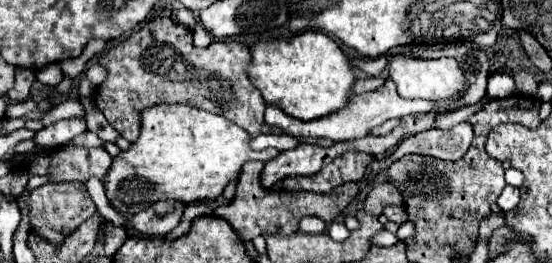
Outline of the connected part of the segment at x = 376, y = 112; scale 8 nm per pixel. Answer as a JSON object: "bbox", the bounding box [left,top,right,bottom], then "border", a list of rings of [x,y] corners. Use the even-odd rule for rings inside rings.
{"bbox":[266,79,434,141],"border":[[[388,79],[380,89],[360,93],[354,97],[354,105],[346,109],[346,113],[340,113],[338,117],[328,117],[328,121],[298,121],[294,117],[288,117],[280,107],[276,105],[266,105],[266,123],[270,127],[280,127],[286,135],[292,135],[296,139],[306,139],[306,137],[326,137],[332,141],[350,141],[350,139],[360,139],[370,133],[370,129],[382,125],[388,119],[394,117],[406,117],[406,115],[416,115],[416,113],[428,113],[434,107],[432,101],[418,101],[418,99],[402,99],[396,93],[396,85],[392,79]]]}

